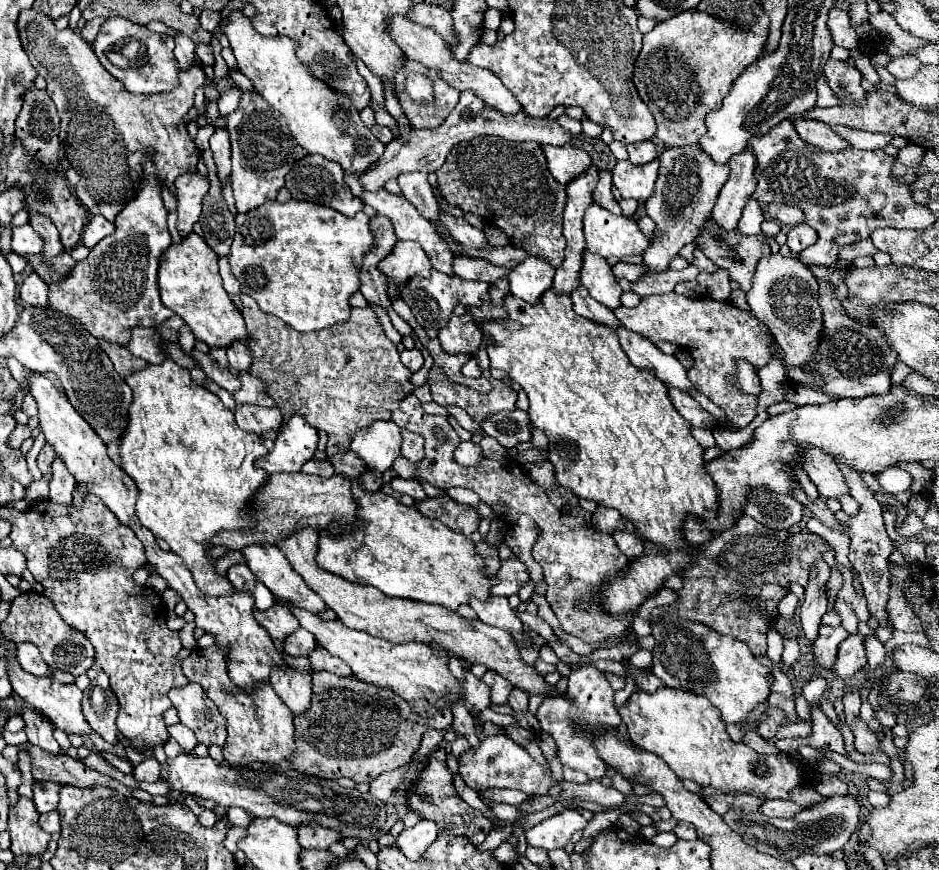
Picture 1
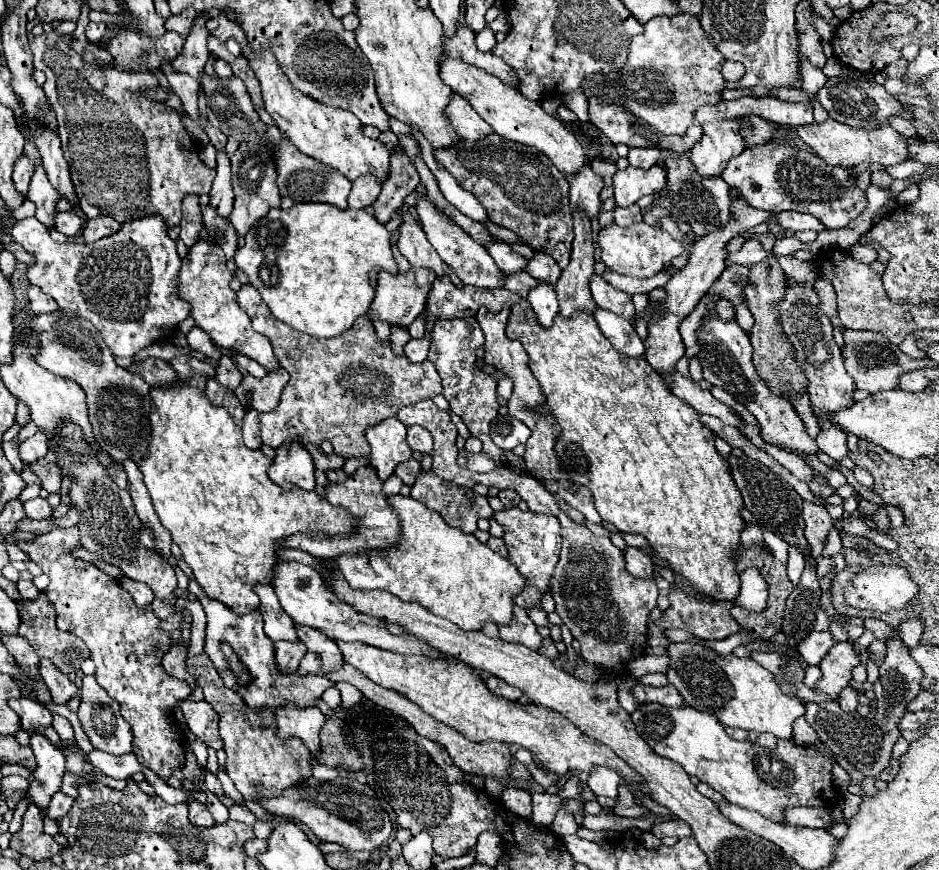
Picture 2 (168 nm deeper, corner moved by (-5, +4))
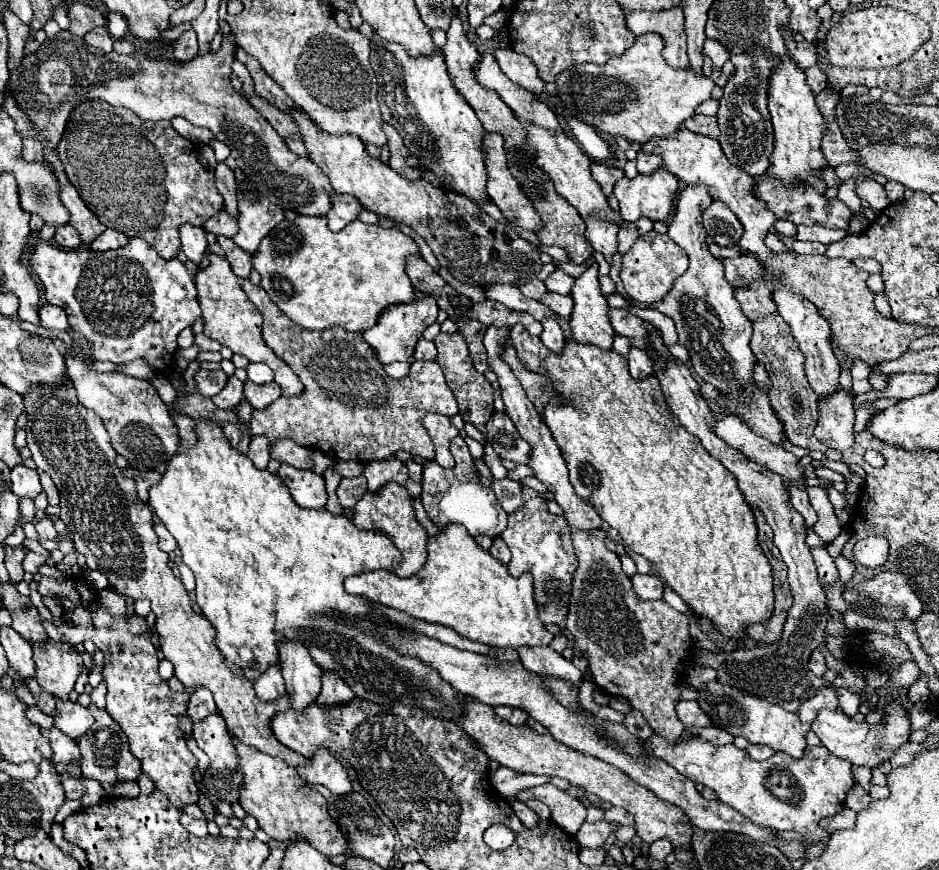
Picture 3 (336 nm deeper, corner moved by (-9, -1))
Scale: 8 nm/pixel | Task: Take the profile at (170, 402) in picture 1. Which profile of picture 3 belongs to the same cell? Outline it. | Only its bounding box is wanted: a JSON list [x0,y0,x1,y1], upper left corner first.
[148,420,458,718]

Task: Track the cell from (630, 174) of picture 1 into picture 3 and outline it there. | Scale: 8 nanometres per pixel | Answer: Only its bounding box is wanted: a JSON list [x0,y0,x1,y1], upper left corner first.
[614,168,678,222]

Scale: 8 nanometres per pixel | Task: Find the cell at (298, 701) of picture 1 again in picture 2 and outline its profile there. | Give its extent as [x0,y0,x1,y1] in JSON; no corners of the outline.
[276,707,324,759]

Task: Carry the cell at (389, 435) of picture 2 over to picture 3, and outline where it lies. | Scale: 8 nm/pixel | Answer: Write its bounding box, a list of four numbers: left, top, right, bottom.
[364,456,408,490]

